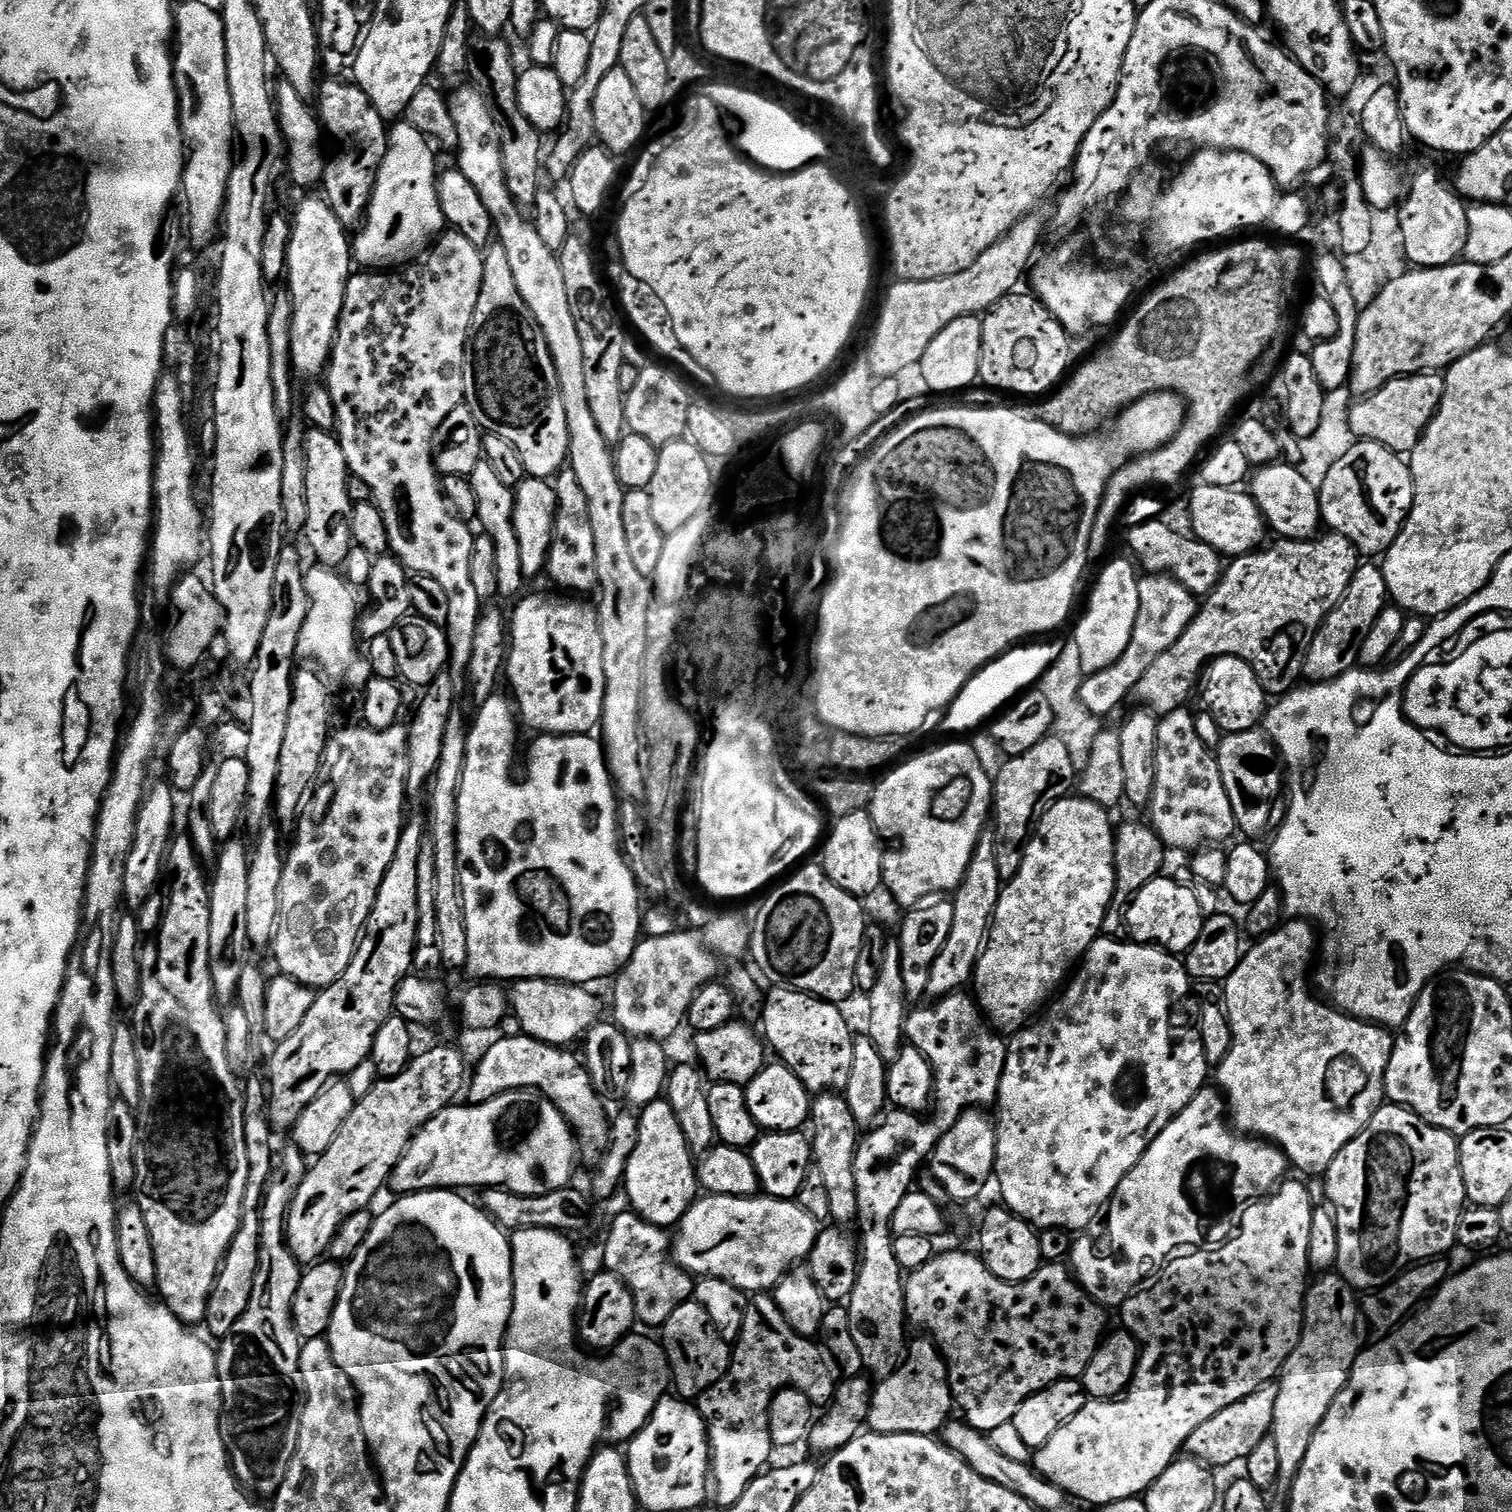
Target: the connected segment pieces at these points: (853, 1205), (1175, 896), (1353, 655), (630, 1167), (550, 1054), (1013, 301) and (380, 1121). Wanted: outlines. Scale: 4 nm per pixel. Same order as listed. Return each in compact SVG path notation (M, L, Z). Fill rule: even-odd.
M835 1091L819 1093L812 1102L810 1139L815 1171L822 1174L830 1197L830 1217L837 1225L848 1226L857 1219L858 1186L854 1182L856 1147L862 1139L861 1125L854 1118L847 1099Z
M1161 874L1138 890L1126 913L1127 935L1138 944L1150 944L1173 954L1186 954L1194 942L1198 942L1206 917L1202 906L1198 906L1198 898L1192 887L1187 883L1167 880L1166 877Z
M1361 563L1350 582L1348 593L1344 595L1344 600L1324 619L1322 626L1316 631L1308 660L1304 663L1304 676L1312 682L1336 680L1351 668L1357 667L1360 664L1362 642L1366 642L1366 634L1370 634L1388 599L1383 567L1379 563Z
M661 1098L647 1104L639 1113L639 1121L638 1144L629 1156L622 1188L624 1192L628 1191L631 1211L637 1212L643 1220L668 1230L679 1225L690 1206L698 1199L698 1164L695 1159L692 1161L694 1150L686 1142L686 1134L682 1132L682 1126L678 1124L678 1118L667 1099Z
M523 1034L516 1037L500 1036L479 1057L478 1064L480 1065L477 1066L476 1073L471 1073L466 1088L468 1104L485 1104L503 1092L517 1092L520 1088L541 1092L543 1096L549 1096L567 1116L568 1123L576 1133L579 1147L583 1149L583 1159L584 1156L593 1162L601 1159L609 1142L610 1113L604 1109L605 1101L590 1078L588 1065L577 1053L575 1056L567 1047L547 1044Z
M1031 291L1010 293L983 313L982 319L982 358L978 377L981 385L989 384L1004 392L1040 398L1051 393L1069 375L1073 367L1073 337Z
M436 1046L424 1054L417 1053L402 1074L379 1079L370 1092L359 1099L352 1108L350 1117L343 1123L338 1137L326 1151L311 1165L304 1176L302 1186L296 1190L295 1198L285 1221L285 1236L288 1248L303 1265L317 1263L331 1249L333 1239L340 1226L353 1214L365 1211L368 1205L385 1188L398 1162L404 1156L409 1142L424 1128L430 1118L438 1115L444 1108L451 1107L459 1094L463 1093L468 1076L467 1059L459 1047Z

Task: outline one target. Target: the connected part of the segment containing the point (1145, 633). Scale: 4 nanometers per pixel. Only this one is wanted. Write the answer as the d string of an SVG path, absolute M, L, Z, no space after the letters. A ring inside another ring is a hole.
M1167 574L1145 575L1138 586L1138 602L1140 603L1140 617L1136 620L1134 634L1130 638L1130 646L1124 651L1122 658L1118 658L1118 662L1114 662L1106 670L1091 673L1081 688L1081 702L1092 714L1101 718L1107 717L1107 712L1114 711L1127 696L1130 696L1130 693L1138 686L1142 674L1146 674L1146 670L1150 670L1150 666L1154 666L1156 659L1166 650L1170 650L1170 646L1174 646L1174 642L1178 642L1178 638L1182 638L1182 634L1195 619L1198 611L1197 597L1193 596L1190 590L1186 590L1186 586L1182 586L1175 577Z

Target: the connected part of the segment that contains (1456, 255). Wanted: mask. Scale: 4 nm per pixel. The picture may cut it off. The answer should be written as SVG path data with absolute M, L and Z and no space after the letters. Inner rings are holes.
M1432 168L1411 177L1410 187L1399 205L1399 236L1404 240L1407 261L1418 268L1441 268L1457 263L1465 255L1468 240L1468 207L1451 183L1440 180Z

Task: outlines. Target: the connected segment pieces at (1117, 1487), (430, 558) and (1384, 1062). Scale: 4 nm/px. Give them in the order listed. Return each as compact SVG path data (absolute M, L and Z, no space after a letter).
M1288 1178L1279 1185L1275 1194L1269 1195L1263 1203L1257 1202L1251 1208L1244 1211L1244 1222L1231 1240L1213 1247L1211 1250L1192 1250L1187 1254L1177 1255L1169 1259L1159 1273L1160 1281L1153 1288L1132 1296L1120 1308L1120 1316L1124 1319L1123 1327L1136 1337L1140 1346L1140 1367L1136 1370L1130 1387L1119 1398L1110 1400L1094 1400L1089 1398L1086 1406L1046 1442L1046 1446L1035 1449L1034 1467L1037 1474L1046 1478L1054 1486L1058 1486L1073 1501L1081 1500L1084 1504L1097 1504L1103 1506L1110 1502L1118 1502L1122 1498L1131 1496L1143 1497L1148 1487L1163 1474L1172 1461L1181 1455L1182 1449L1187 1445L1190 1434L1202 1426L1202 1422L1214 1418L1218 1410L1226 1410L1226 1406L1234 1406L1242 1398L1254 1394L1265 1384L1273 1383L1281 1375L1283 1366L1292 1356L1292 1351L1298 1346L1300 1332L1304 1329L1304 1297L1308 1295L1310 1287L1310 1236L1311 1226L1315 1220L1317 1205L1312 1204L1312 1192L1304 1184Z
M455 230L443 233L421 255L411 262L397 267L395 270L360 270L348 277L346 286L346 298L342 306L342 314L336 331L336 341L332 347L332 358L328 361L326 369L326 387L330 398L334 402L336 411L335 435L342 446L342 454L346 454L349 473L353 477L366 482L372 491L372 500L380 509L382 518L386 522L388 534L388 547L391 555L406 565L407 571L412 574L429 576L434 582L442 585L446 590L446 599L450 602L450 614L446 625L446 633L449 644L450 675L457 690L463 689L468 684L468 671L470 670L470 658L474 654L474 634L478 630L478 622L482 611L482 595L475 589L473 578L471 578L471 556L474 554L476 536L467 528L465 521L452 511L452 505L444 496L442 477L436 471L436 457L434 445L436 443L436 432L458 410L460 404L465 403L464 391L466 390L466 350L468 349L468 335L474 322L474 306L478 306L478 294L482 290L482 272L484 270L484 252L466 238L466 234Z
M1292 918L1287 922L1281 923L1275 932L1259 937L1242 962L1238 962L1238 970L1223 981L1222 1007L1232 1031L1232 1049L1215 1069L1214 1080L1216 1076L1215 1083L1227 1103L1237 1132L1267 1140L1283 1150L1295 1171L1297 1168L1320 1178L1385 1103L1384 1079L1392 1057L1394 1036L1381 1025L1359 1020L1325 1002L1314 988L1312 993L1308 971L1311 968L1313 971L1318 956L1317 929L1306 920Z

